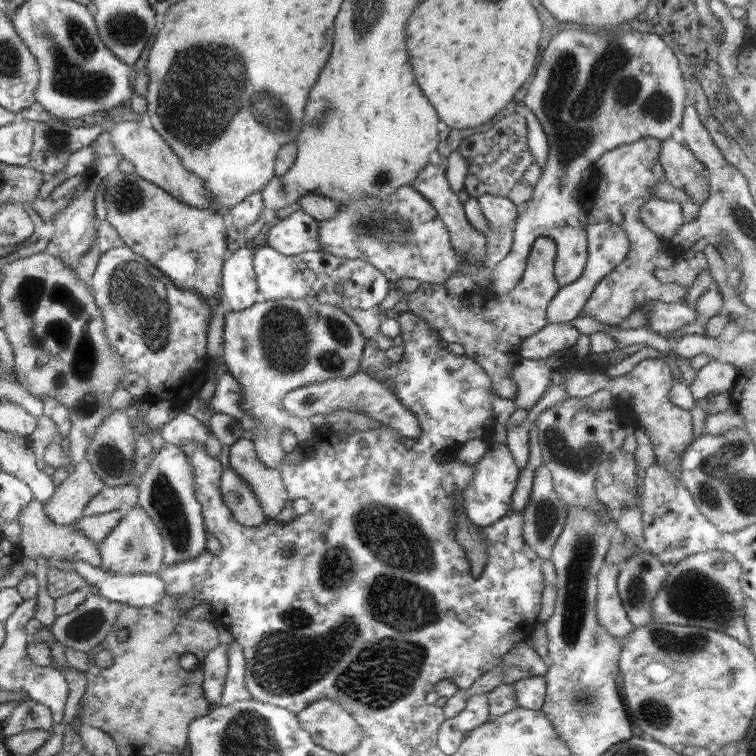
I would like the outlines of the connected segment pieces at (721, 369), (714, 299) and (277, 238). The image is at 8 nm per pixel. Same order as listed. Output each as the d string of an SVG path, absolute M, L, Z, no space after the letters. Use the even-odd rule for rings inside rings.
M711 360L697 371L689 384L694 400L706 400L729 391L737 381L738 370L732 363L721 364Z
M712 281L709 289L706 292L700 293L698 295L700 299L696 304L696 318L694 322L686 324L672 332L671 336L667 336L666 339L670 342L675 341L687 334L706 335L707 334L707 324L710 318L714 315L725 314L723 308L723 296L719 293L716 284Z
M302 209L280 219L268 230L267 244L280 252L290 256L304 251L318 251L319 223Z

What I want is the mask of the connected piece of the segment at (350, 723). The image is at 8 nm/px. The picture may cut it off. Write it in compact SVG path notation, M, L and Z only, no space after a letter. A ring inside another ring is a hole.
M330 699L309 704L297 719L312 740L336 755L345 755L358 748L363 737L362 729L354 717Z

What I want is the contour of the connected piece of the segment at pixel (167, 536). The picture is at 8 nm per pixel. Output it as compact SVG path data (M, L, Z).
M165 443L160 451L152 456L144 475L137 479L139 490L137 504L154 521L163 538L164 566L182 564L196 559L207 550L207 530L201 502L198 502L193 487L194 467L190 459L178 448Z

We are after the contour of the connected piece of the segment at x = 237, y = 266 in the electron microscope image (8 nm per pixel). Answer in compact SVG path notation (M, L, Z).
M242 246L223 262L221 292L232 311L241 311L261 301L253 269L254 248Z

